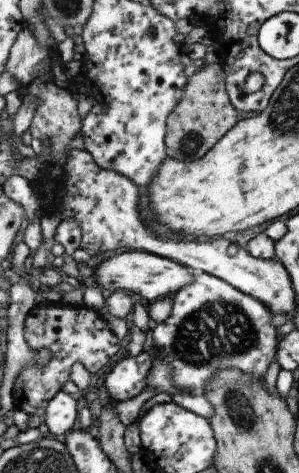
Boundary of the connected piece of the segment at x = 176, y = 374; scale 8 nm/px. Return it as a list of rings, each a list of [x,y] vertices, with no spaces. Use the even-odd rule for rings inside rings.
[[[196,272],[192,286],[186,286],[173,297],[172,310],[166,320],[157,323],[149,332],[149,343],[153,346],[152,370],[146,378],[146,391],[156,390],[175,396],[180,392],[202,392],[218,370],[236,368],[245,377],[264,380],[268,366],[276,362],[279,339],[276,327],[271,324],[272,310],[266,302],[243,293],[228,282],[207,272]]]

